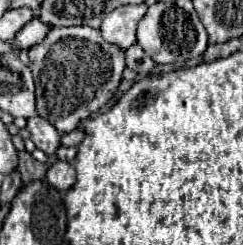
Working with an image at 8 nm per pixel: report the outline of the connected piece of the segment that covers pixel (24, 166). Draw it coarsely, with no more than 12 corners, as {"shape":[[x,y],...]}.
{"shape":[[19,151],[19,173],[23,187],[47,175],[57,157],[47,163],[35,161],[27,151]]}

